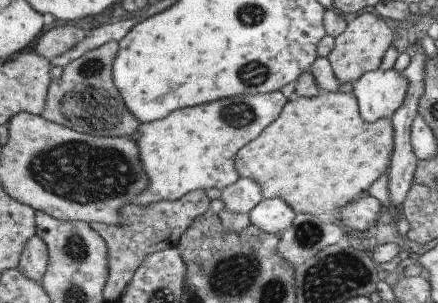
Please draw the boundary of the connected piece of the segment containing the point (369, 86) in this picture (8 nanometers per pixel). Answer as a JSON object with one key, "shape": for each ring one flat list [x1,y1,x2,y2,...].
{"shape":[[377,69,360,76,352,84,361,120,372,123,390,119,401,104,406,91,406,80,393,69,382,72]]}

